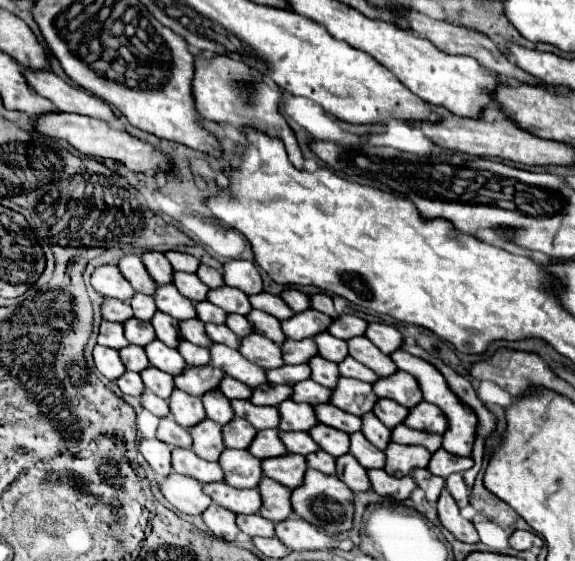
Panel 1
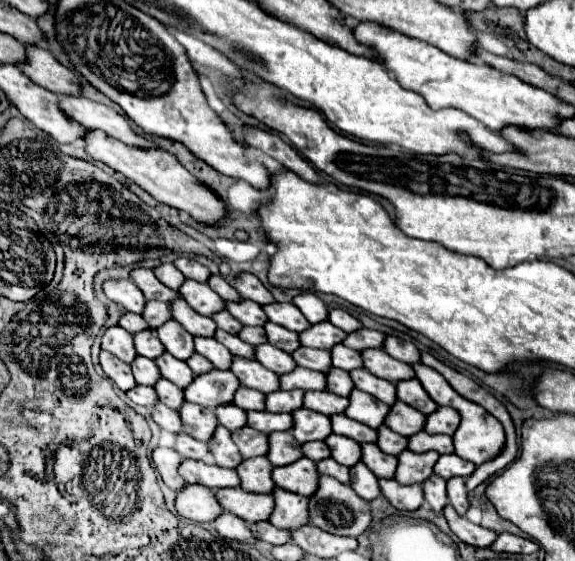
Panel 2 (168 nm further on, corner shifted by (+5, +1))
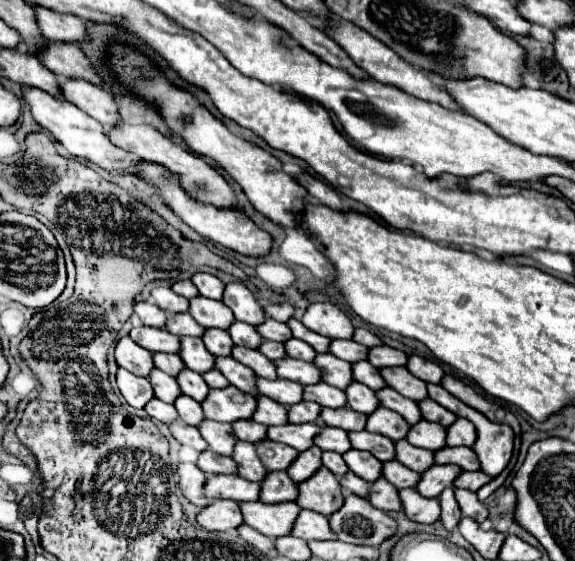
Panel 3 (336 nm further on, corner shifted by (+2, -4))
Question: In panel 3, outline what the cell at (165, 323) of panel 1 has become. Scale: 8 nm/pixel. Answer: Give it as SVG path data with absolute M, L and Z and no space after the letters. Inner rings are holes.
M181 336L179 356L189 370L199 374L203 374L203 370L211 370L215 364L215 356L207 352L201 338L193 338L193 336Z

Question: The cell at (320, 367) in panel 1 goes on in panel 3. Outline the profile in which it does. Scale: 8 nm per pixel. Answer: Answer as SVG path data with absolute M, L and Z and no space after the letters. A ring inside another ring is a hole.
M351 382L347 388L345 388L345 394L347 394L347 406L357 410L357 412L363 412L363 414L371 414L379 402L373 394L371 388L367 388L365 384L361 382Z

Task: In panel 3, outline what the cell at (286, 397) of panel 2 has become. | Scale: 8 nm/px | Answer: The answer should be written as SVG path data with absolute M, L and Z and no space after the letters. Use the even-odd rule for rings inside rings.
M297 402L287 408L287 418L293 424L303 424L303 422L315 422L319 418L321 406L317 402Z

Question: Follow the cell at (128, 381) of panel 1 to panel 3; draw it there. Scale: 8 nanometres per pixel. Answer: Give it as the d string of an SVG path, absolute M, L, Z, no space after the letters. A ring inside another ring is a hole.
M151 398L151 402L147 402L145 412L147 412L151 418L157 418L159 422L165 422L165 424L169 424L169 422L173 422L173 420L177 418L175 406L173 406L173 404L165 404L165 402L157 400L157 398Z

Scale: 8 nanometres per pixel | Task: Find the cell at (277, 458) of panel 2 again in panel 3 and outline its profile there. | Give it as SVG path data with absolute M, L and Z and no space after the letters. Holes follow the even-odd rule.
M311 446L309 450L299 452L299 456L289 464L287 474L293 482L301 482L301 478L309 478L319 466L321 466L321 448Z

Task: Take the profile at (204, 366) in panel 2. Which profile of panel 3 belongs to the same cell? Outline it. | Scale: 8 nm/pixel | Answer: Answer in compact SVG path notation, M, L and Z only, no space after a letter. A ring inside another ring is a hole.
M217 368L207 370L207 372L203 374L203 380L207 382L207 386L209 386L209 388L225 388L225 386L229 386L227 378L225 378Z

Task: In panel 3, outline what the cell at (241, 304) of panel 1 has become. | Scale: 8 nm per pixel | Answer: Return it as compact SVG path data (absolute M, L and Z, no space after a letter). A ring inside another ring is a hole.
M265 318L263 324L257 324L255 326L257 332L265 338L265 340L275 340L275 342L285 342L291 338L289 334L289 326L283 324L283 322L277 322L273 318Z

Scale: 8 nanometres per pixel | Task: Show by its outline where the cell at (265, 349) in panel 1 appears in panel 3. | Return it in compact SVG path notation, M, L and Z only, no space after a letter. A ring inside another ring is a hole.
M281 358L275 362L277 368L277 376L285 378L285 380L293 380L299 384L315 384L319 382L319 370L311 364L311 362L303 362L303 360L295 360L295 358Z

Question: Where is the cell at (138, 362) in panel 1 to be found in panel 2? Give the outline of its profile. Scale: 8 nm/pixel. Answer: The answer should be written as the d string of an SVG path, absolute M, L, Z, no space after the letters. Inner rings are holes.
M140 355L132 363L132 373L140 385L148 385L148 387L154 387L158 383L158 379L162 377L158 365L152 359L146 359Z

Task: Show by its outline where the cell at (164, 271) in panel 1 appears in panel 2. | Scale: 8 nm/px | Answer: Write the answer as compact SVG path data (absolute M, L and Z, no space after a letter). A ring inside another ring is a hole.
M166 263L166 265L160 265L158 269L154 269L156 277L170 289L180 289L182 281L186 281L186 277L182 277L182 273L178 273L178 269L174 269L172 263Z

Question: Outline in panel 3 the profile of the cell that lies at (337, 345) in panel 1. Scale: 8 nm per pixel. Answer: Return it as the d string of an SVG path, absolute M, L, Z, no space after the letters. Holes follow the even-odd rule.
M361 360L361 362L353 362L351 364L353 368L353 378L365 386L369 386L371 390L379 390L381 386L385 386L385 380L381 378L379 370L375 366L371 366L367 360Z

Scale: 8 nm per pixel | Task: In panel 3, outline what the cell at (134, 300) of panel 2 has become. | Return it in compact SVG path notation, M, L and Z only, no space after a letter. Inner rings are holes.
M135 302L135 304L133 304L133 312L141 318L141 322L143 322L145 326L165 328L165 318L167 318L167 314L165 314L159 306L155 306L155 304L151 304L151 302Z

